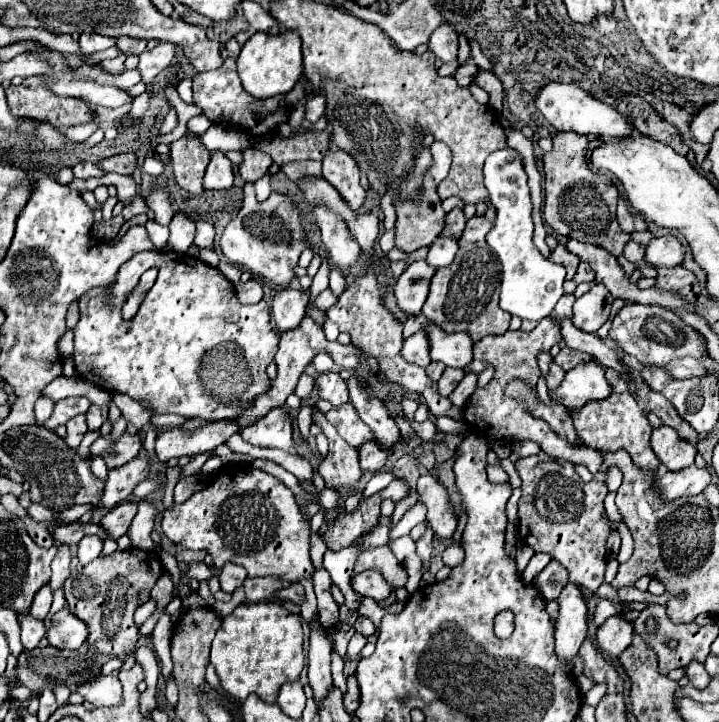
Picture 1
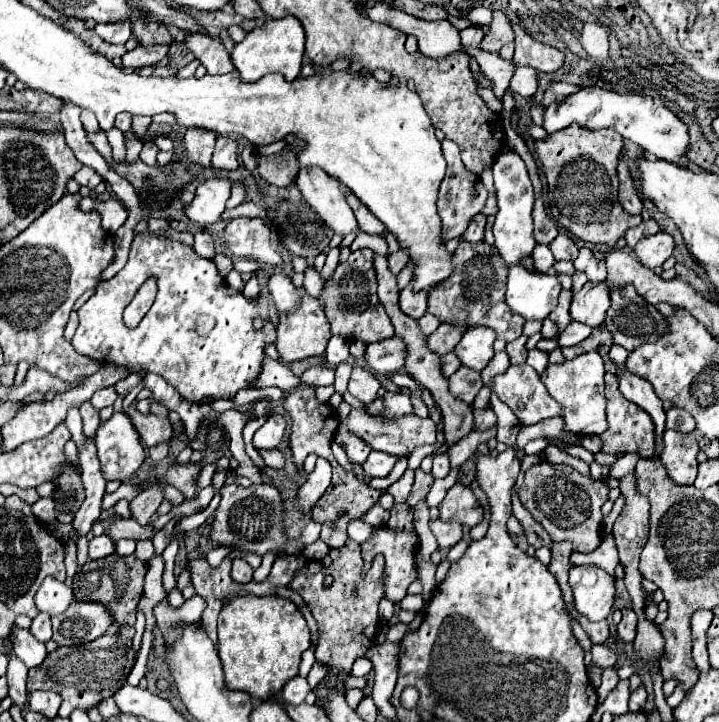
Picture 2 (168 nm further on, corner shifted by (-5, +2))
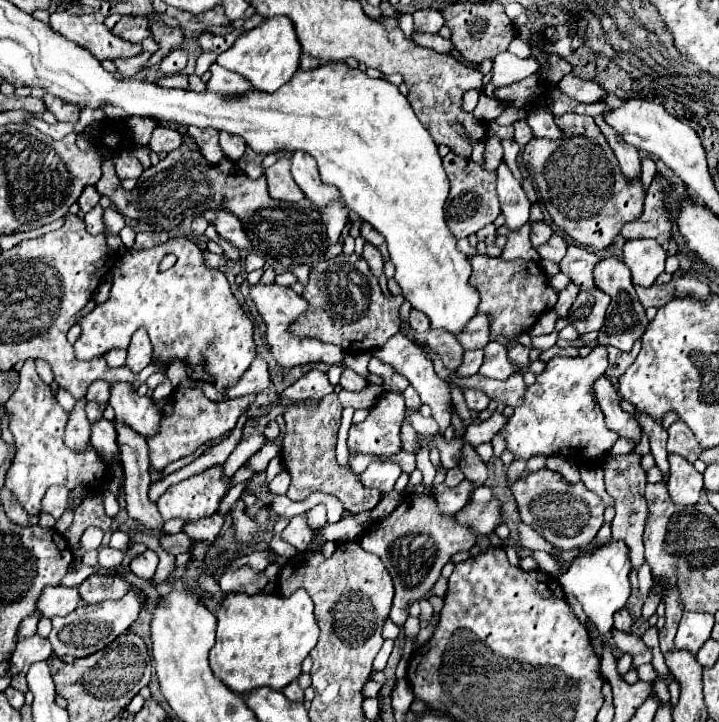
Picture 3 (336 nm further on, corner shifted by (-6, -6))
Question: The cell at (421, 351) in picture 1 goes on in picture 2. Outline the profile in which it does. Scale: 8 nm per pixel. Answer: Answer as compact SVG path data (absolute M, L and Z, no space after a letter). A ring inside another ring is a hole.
M443 322L429 338L427 338L427 344L431 344L431 348L435 348L435 352L439 354L447 354L455 348L455 344L461 340L465 328L459 328L459 326L453 326L453 324L447 324Z

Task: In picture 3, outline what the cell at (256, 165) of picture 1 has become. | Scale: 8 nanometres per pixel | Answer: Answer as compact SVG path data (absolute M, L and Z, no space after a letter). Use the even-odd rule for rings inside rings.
M286 156L278 158L278 162L274 166L266 168L264 176L268 180L268 190L270 190L270 196L274 200L300 202L304 198L302 190L292 180L292 174L290 174L290 158L286 158Z

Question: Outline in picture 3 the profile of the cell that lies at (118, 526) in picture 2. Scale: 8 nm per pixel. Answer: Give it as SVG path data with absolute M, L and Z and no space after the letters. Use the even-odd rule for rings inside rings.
M184 532L160 536L160 546L162 546L168 554L172 554L172 556L178 556L178 554L182 554L182 552L188 552L190 544L194 544L194 542L192 542Z

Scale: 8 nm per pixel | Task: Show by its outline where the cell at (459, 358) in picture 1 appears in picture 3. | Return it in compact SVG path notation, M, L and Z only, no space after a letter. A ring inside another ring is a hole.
M488 342L484 346L484 364L480 366L480 374L486 378L506 380L510 374L518 372L516 366L508 362L508 350L498 342Z

